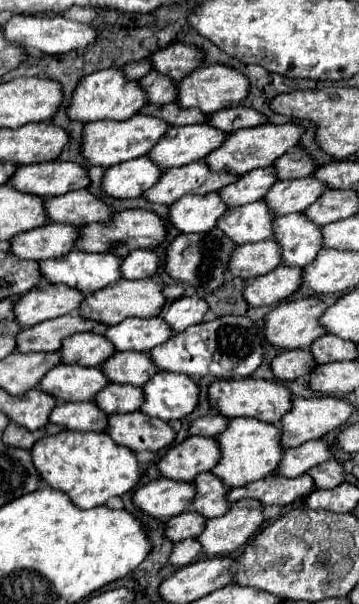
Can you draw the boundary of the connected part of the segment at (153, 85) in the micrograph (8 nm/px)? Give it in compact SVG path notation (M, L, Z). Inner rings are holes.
M149 72L143 76L139 86L145 90L149 104L163 106L175 100L175 82L171 82L167 76L159 76L159 72Z

